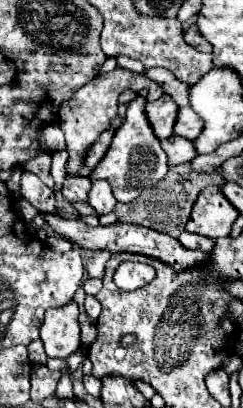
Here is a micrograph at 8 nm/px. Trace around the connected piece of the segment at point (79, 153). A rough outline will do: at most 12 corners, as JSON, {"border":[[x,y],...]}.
{"border":[[117,68],[61,103],[67,175],[91,175],[87,151],[117,117],[125,89],[163,95],[151,79]]}

